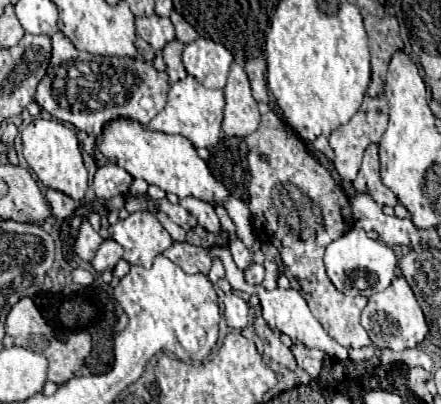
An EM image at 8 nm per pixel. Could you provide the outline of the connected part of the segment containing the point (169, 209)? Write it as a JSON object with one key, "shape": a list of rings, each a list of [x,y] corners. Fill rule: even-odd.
{"shape":[[[167,198],[155,200],[155,204],[157,204],[157,208],[159,208],[161,212],[165,212],[165,214],[167,214],[173,222],[177,222],[181,228],[191,230],[191,228],[197,226],[197,220],[195,220],[181,204],[171,204]]]}

